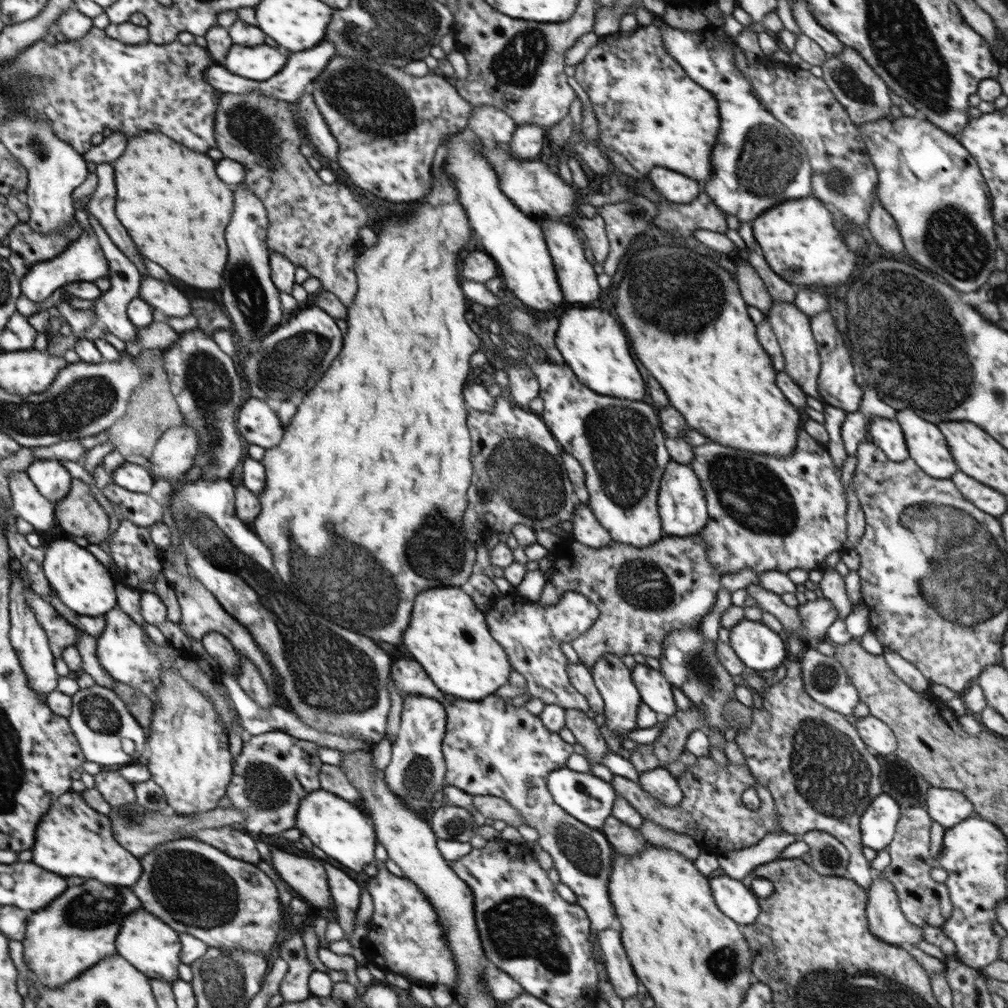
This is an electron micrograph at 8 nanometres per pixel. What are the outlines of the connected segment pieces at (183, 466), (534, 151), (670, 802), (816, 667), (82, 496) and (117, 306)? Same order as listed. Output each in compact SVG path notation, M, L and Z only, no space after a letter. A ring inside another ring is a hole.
M183 423L182 426L165 430L158 439L148 459L147 467L149 473L153 476L153 479L165 480L173 484L174 480L180 475L184 475L193 467L193 460L195 460L195 455L198 452L199 446L199 438L195 428L186 426L186 424Z
M534 124L517 126L512 141L508 143L508 152L518 160L538 159L546 136L546 130L541 126Z
M657 767L642 773L640 780L643 789L666 806L678 806L682 802L683 792L679 782L668 770Z
M804 649L801 675L806 693L816 703L853 720L854 708L860 702L847 670L834 656Z
M72 478L72 488L57 506L58 524L67 537L82 536L91 544L99 544L108 536L110 518L94 498L90 486Z
M84 210L84 212L87 215L86 220L90 222L98 238L100 247L108 260L108 274L111 282L109 291L103 292L92 308L96 310L96 316L98 316L98 320L100 320L100 324L106 332L118 336L126 344L134 342L136 340L136 334L138 334L138 328L128 318L127 306L131 300L139 296L140 284L143 277L140 275L137 266L131 260L128 260L128 257L112 242L103 226L96 222L96 218L88 210Z

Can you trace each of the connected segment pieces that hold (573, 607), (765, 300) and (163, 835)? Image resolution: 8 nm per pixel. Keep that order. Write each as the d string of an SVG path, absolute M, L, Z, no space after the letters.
M565 592L558 604L554 606L536 606L536 604L524 604L524 602L514 602L510 596L492 596L491 608L484 612L486 624L492 638L502 646L502 650L508 656L510 667L516 672L520 672L526 680L526 693L522 696L532 696L532 698L540 699L544 704L558 704L564 709L575 708L581 711L589 712L590 705L586 702L586 698L576 691L572 686L567 675L566 666L569 661L562 653L561 643L570 643L574 638L579 638L585 634L598 620L598 607L590 602L590 599L583 594L577 592Z
M746 261L737 262L736 266L736 280L745 303L767 314L773 305L773 298L757 271Z
M138 802L128 805L128 808L112 808L109 812L109 818L112 820L113 833L116 835L117 841L139 860L151 850L156 849L158 845L186 838L201 828L218 828L236 824L236 822L242 824L245 821L245 816L241 810L230 807L218 807L216 810L193 814L193 816L176 813L167 815L160 811L148 810L140 806Z

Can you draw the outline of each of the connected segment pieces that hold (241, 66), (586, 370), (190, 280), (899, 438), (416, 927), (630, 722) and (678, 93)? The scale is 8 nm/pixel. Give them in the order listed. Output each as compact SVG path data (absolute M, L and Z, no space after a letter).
M233 44L226 55L223 67L250 80L268 80L278 74L286 64L287 55L278 47L266 45L240 46Z
M572 308L564 312L562 318L560 314L557 315L559 327L555 336L556 346L562 353L565 364L574 371L582 384L598 394L614 398L638 401L646 396L646 386L630 352L628 338L608 312L594 308Z
M143 132L128 140L125 153L112 163L115 172L115 214L128 231L138 252L164 267L172 277L195 287L213 290L221 287L222 272L228 260L224 230L234 212L234 196L226 182L216 176L216 162L160 132Z
M874 416L868 426L868 437L890 460L902 462L910 458L902 427L896 419Z
M375 859L377 874L371 877L367 891L373 900L373 915L360 948L370 963L385 972L400 974L413 984L443 984L456 988L458 967L445 941L445 930L430 900L409 878L398 877Z
M604 654L593 667L593 682L602 696L604 702L603 712L606 716L604 727L608 727L616 733L622 740L627 738L627 734L638 728L636 725L636 712L641 702L640 694L632 682L631 670L628 670L620 657L614 654Z
M652 24L638 26L631 32L618 30L600 37L575 63L574 78L591 100L604 148L622 154L642 176L649 174L654 167L663 167L700 184L710 181L710 155L721 129L718 101L711 92L694 82L667 52L660 27Z

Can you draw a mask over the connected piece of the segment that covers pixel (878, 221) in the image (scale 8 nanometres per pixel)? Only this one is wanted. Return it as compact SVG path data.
M875 198L870 207L870 215L868 215L868 227L872 236L886 252L890 254L900 254L904 250L900 232L896 228L896 222L892 220L892 216L884 210L884 206L880 204L878 198Z

